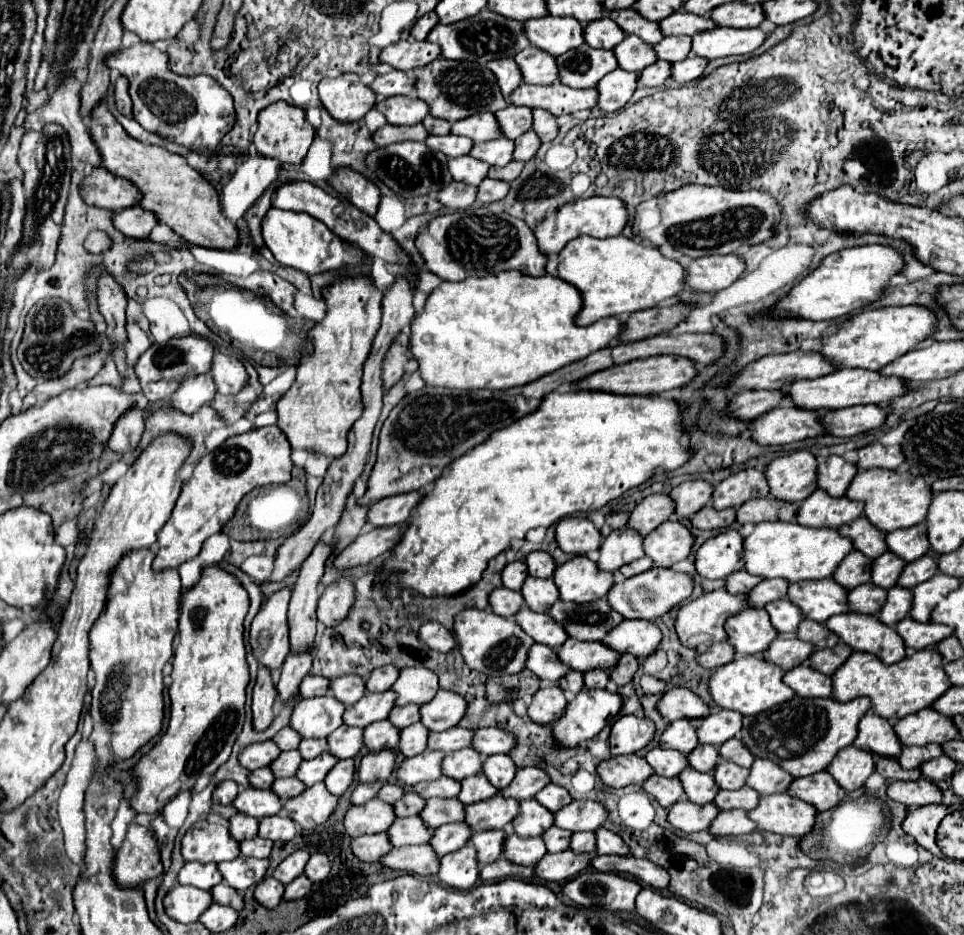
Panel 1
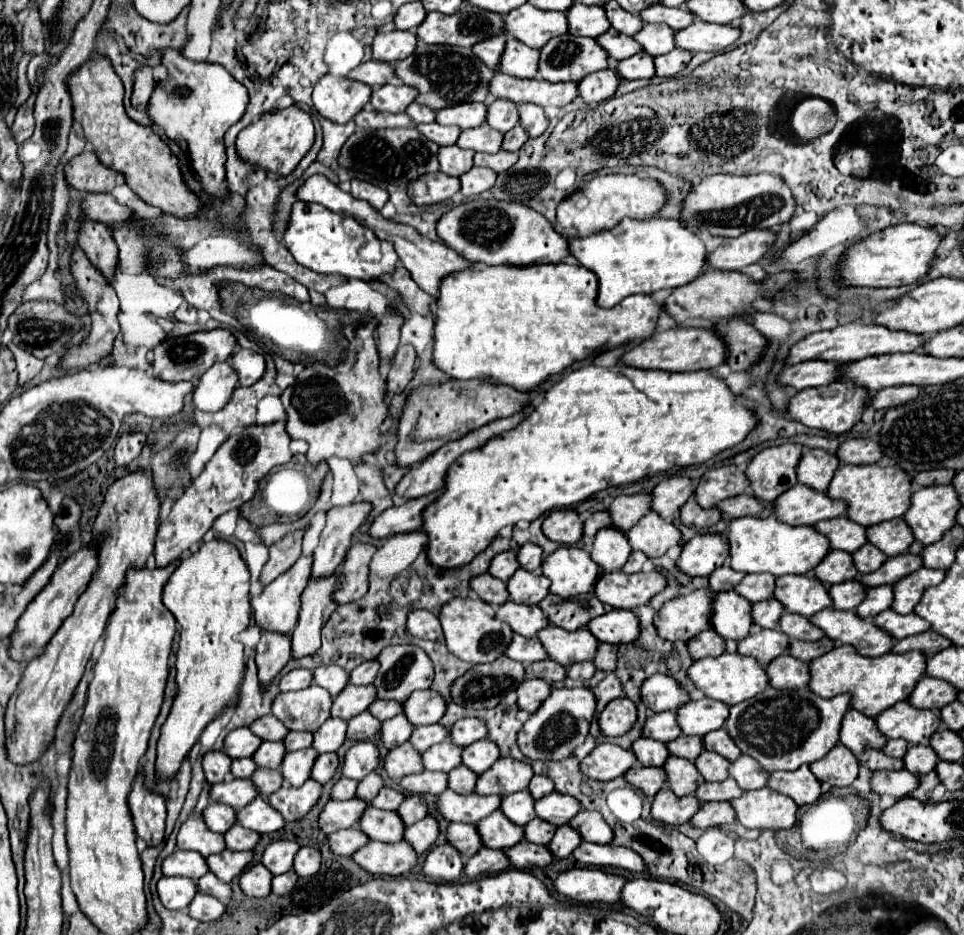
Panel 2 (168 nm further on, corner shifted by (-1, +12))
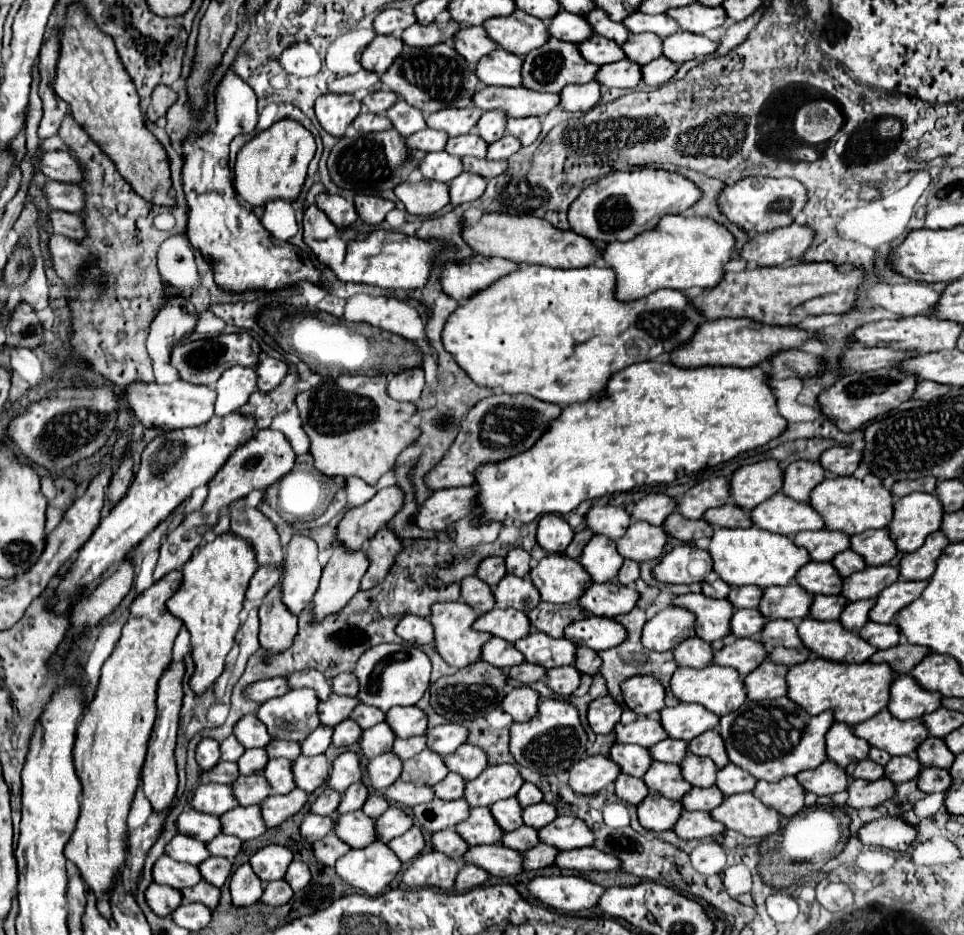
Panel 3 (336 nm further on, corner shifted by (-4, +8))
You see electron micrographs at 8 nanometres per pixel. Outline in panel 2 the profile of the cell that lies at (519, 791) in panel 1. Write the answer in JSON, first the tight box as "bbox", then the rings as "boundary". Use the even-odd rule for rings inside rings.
{"bbox":[477,758,533,796],"boundary":[[[499,758],[487,772],[479,776],[477,794],[509,796],[519,790],[527,790],[533,778],[533,768],[527,762],[515,758]]]}

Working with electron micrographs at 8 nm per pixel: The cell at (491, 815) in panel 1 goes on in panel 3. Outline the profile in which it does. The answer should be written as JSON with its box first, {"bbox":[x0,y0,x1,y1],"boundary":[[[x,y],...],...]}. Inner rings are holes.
{"bbox":[412,800,470,832],"boundary":[[[432,800],[428,804],[418,804],[412,808],[412,818],[418,828],[424,828],[428,832],[438,832],[444,828],[454,828],[458,822],[466,820],[470,806],[466,806],[466,800]]]}

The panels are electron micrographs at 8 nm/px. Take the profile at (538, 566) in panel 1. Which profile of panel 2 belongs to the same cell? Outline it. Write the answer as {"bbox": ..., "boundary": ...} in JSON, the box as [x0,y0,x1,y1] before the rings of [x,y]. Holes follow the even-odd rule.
{"bbox":[517,544,543,572],"boundary":[[[523,544],[519,548],[517,558],[521,562],[521,568],[537,572],[541,568],[541,564],[543,564],[543,550],[537,544]]]}

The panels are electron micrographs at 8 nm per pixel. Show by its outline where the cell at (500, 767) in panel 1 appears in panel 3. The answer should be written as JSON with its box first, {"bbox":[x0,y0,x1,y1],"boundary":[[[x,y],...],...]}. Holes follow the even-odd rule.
{"bbox":[444,744,488,780],"boundary":[[[462,744],[456,752],[444,756],[444,764],[450,772],[460,774],[464,780],[474,780],[488,766],[486,752],[472,744]]]}

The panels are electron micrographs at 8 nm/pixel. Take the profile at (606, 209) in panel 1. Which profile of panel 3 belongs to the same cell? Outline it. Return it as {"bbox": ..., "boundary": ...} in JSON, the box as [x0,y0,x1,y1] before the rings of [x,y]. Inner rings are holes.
{"bbox":[568,168,702,242],"boundary":[[[638,168],[632,172],[612,172],[598,182],[586,186],[582,194],[572,202],[568,220],[570,228],[594,242],[626,242],[640,232],[652,230],[666,214],[684,214],[702,198],[702,190],[678,172]],[[592,234],[614,234],[606,238],[594,238]]]}

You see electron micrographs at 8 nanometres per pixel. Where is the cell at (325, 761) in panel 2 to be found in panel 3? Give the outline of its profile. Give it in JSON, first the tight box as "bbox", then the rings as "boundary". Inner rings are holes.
{"bbox":[292,756,328,792],"boundary":[[[298,756],[292,762],[292,776],[296,788],[304,792],[314,792],[320,784],[326,782],[328,778],[328,760],[326,756]]]}

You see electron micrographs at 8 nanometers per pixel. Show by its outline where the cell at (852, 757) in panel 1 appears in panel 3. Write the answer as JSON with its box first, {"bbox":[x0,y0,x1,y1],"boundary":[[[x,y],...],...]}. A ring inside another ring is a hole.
{"bbox":[796,760,848,796],"boundary":[[[826,760],[814,770],[798,772],[796,780],[806,792],[812,792],[816,796],[832,796],[836,792],[842,792],[848,784],[846,772],[836,764],[830,764],[830,760]]]}

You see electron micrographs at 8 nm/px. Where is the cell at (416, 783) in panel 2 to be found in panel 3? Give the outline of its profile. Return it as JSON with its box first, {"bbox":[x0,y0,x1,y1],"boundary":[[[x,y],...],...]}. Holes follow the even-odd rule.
{"bbox":[384,780,434,808],"boundary":[[[396,780],[392,786],[388,786],[384,790],[384,796],[392,804],[412,808],[416,804],[430,802],[434,798],[434,790],[432,788],[426,788],[422,784],[404,784],[402,780]]]}

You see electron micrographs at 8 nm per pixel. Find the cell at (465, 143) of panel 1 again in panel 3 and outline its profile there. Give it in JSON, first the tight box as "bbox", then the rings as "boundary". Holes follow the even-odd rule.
{"bbox":[406,128,448,152],"boundary":[[[426,128],[426,130],[420,130],[420,132],[412,134],[412,136],[408,136],[406,146],[422,150],[422,152],[438,152],[438,150],[444,150],[446,140],[448,140],[446,132]]]}

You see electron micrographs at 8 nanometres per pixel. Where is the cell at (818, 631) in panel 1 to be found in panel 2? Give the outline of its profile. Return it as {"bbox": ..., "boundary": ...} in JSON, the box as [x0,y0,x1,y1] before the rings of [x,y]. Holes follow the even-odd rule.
{"bbox":[779,612,825,640],"boundary":[[[785,612],[781,616],[779,628],[795,640],[821,640],[821,638],[825,638],[823,630],[819,630],[807,616],[799,616],[795,612]]]}

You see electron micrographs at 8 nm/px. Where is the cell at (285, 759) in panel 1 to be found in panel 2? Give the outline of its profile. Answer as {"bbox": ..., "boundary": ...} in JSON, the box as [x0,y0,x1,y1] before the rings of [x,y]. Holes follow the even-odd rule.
{"bbox":[253,742,287,768],"boundary":[[[263,742],[259,746],[259,750],[255,752],[253,760],[261,768],[281,768],[285,754],[287,754],[287,750],[285,750],[283,742]]]}

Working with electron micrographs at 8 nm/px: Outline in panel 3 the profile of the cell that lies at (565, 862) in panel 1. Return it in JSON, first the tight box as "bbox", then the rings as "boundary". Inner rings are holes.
{"bbox":[462,844,522,878],"boundary":[[[480,844],[470,846],[466,854],[462,856],[464,864],[476,864],[482,870],[486,870],[492,876],[506,878],[516,876],[522,872],[520,866],[520,852],[514,852],[512,848],[506,848],[502,844]]]}

